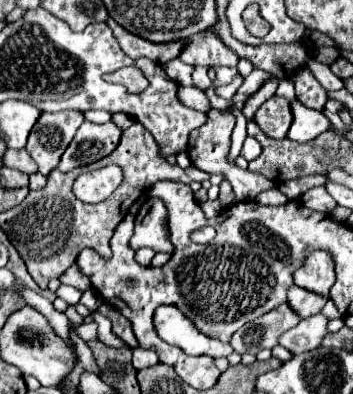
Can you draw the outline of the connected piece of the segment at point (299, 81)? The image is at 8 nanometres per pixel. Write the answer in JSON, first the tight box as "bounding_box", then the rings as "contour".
{"bounding_box":[292,67,328,111],"contour":[[[308,67],[300,69],[294,77],[292,77],[294,85],[296,85],[296,97],[300,103],[304,103],[310,109],[318,109],[324,111],[324,105],[328,101],[326,91],[322,89],[322,85],[314,79],[314,75],[310,73]]]}

